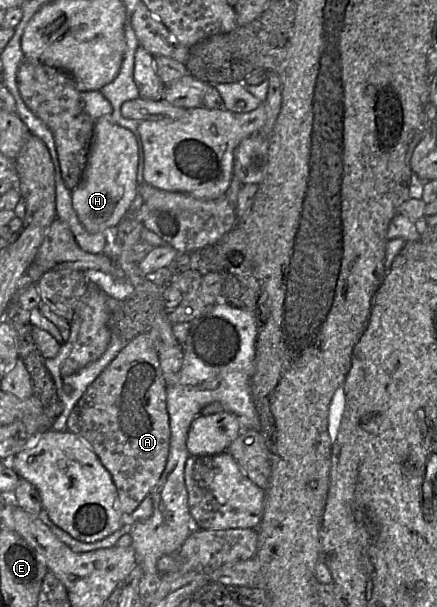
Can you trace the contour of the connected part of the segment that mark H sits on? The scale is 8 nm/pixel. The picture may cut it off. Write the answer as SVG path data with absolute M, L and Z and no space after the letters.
M111 115L95 121L88 160L82 178L72 190L72 205L83 227L89 233L112 232L128 215L138 194L138 146L133 133L111 121Z

